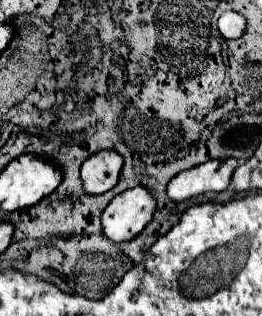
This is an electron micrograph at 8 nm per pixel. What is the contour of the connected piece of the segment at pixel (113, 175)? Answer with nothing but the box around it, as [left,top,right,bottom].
[82,152,122,194]

